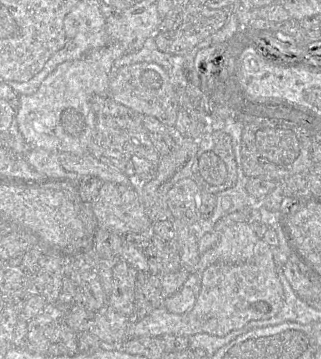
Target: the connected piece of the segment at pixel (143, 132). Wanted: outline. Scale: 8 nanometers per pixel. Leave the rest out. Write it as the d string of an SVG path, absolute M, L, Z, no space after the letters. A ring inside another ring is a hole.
M96 115L95 129L89 145L89 153L96 159L123 171L133 155L138 155L154 164L160 160L160 155L154 148L148 131L141 122L142 116L109 116Z

